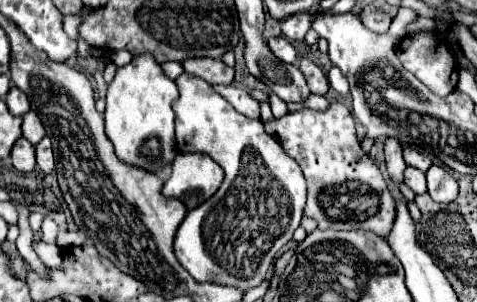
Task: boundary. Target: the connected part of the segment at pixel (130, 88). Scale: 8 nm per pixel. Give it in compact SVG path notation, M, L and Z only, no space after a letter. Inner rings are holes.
M139 54L127 66L117 68L117 74L107 90L105 134L113 142L115 154L121 162L149 170L161 176L161 180L169 176L171 162L177 156L173 132L175 114L171 108L177 98L179 92L175 82L163 74L151 54Z

